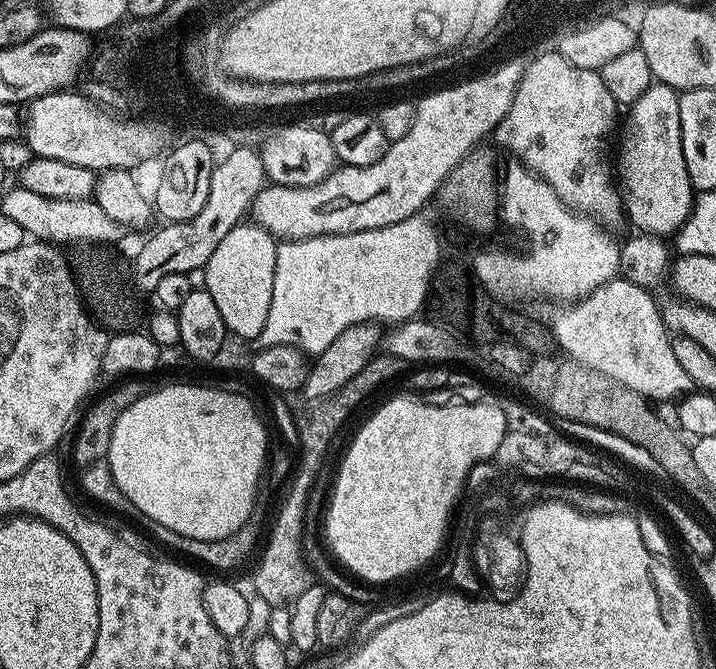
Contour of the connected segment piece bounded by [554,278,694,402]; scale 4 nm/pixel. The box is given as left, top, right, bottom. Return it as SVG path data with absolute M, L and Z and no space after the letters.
M623 278L609 280L585 300L569 307L565 316L560 316L554 323L554 340L573 356L577 365L592 368L603 376L618 381L622 386L642 394L649 401L668 400L671 396L683 397L693 391L694 382L686 370L678 363L674 355L669 329L663 315L656 313L656 304L652 301L649 289L643 284L635 284Z

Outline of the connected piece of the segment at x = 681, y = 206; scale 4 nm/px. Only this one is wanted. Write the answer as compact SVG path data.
M653 82L644 97L634 102L627 112L628 121L622 124L624 137L620 140L620 161L617 159L614 164L623 211L628 211L636 227L633 229L650 236L671 237L688 221L694 207L692 179L686 170L682 150L680 92Z

